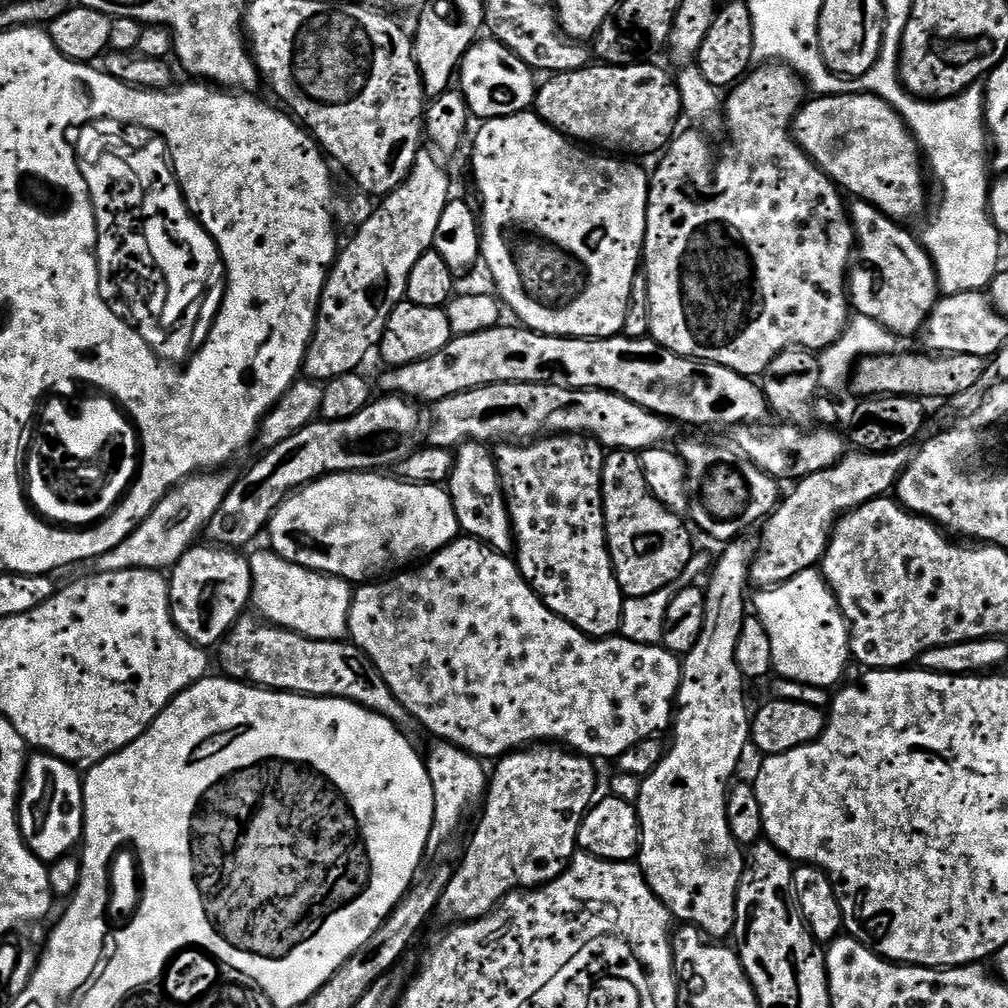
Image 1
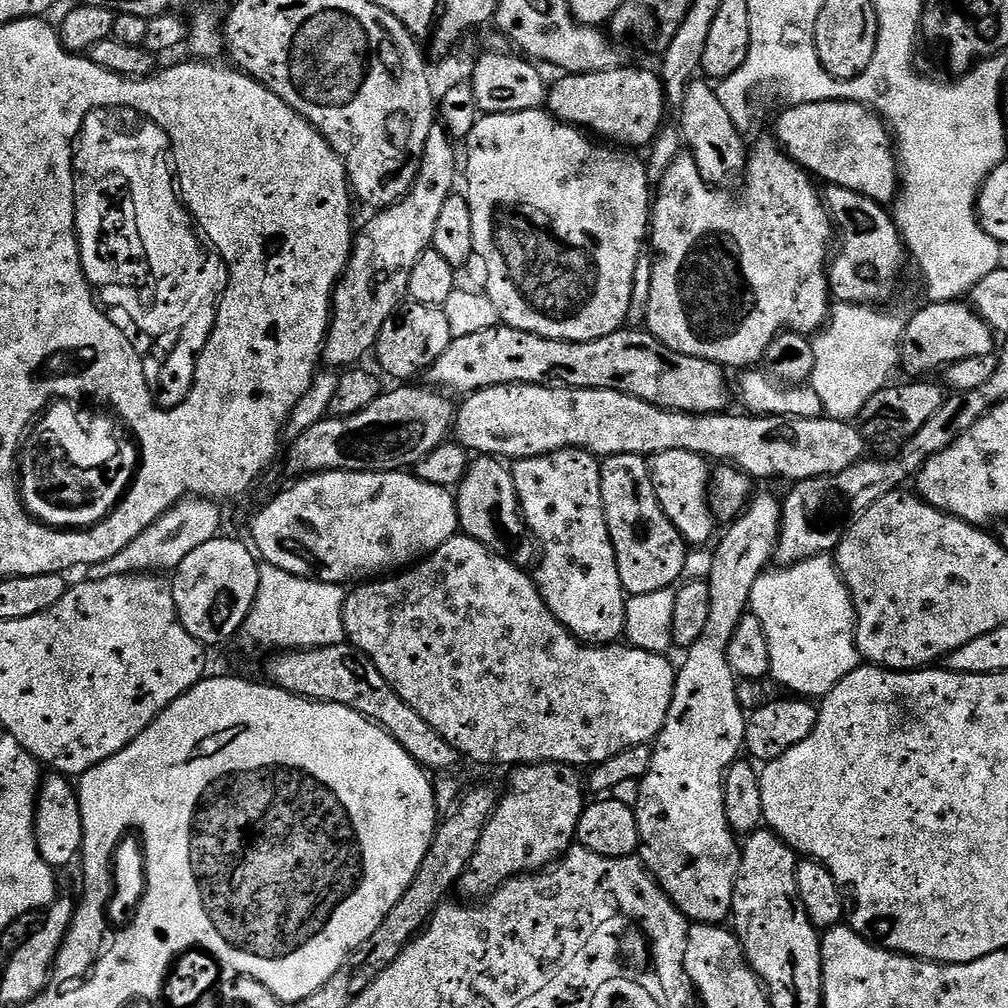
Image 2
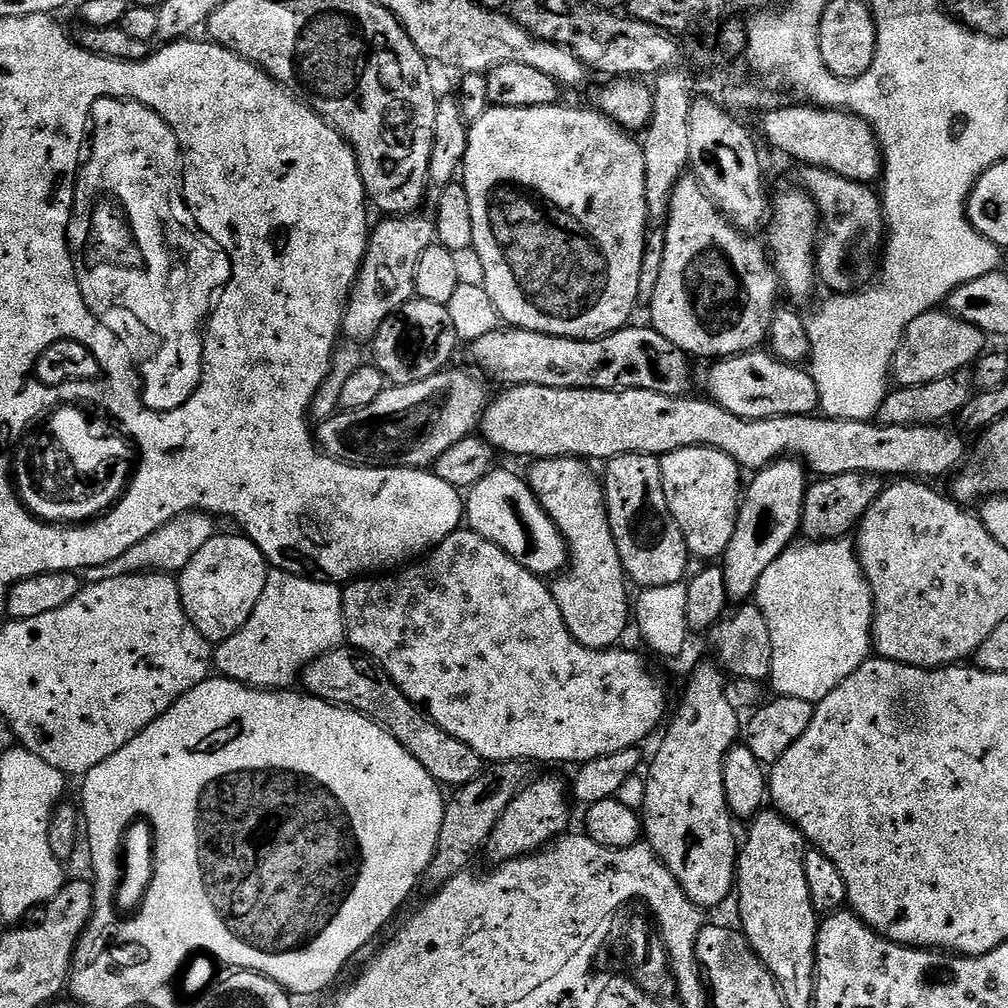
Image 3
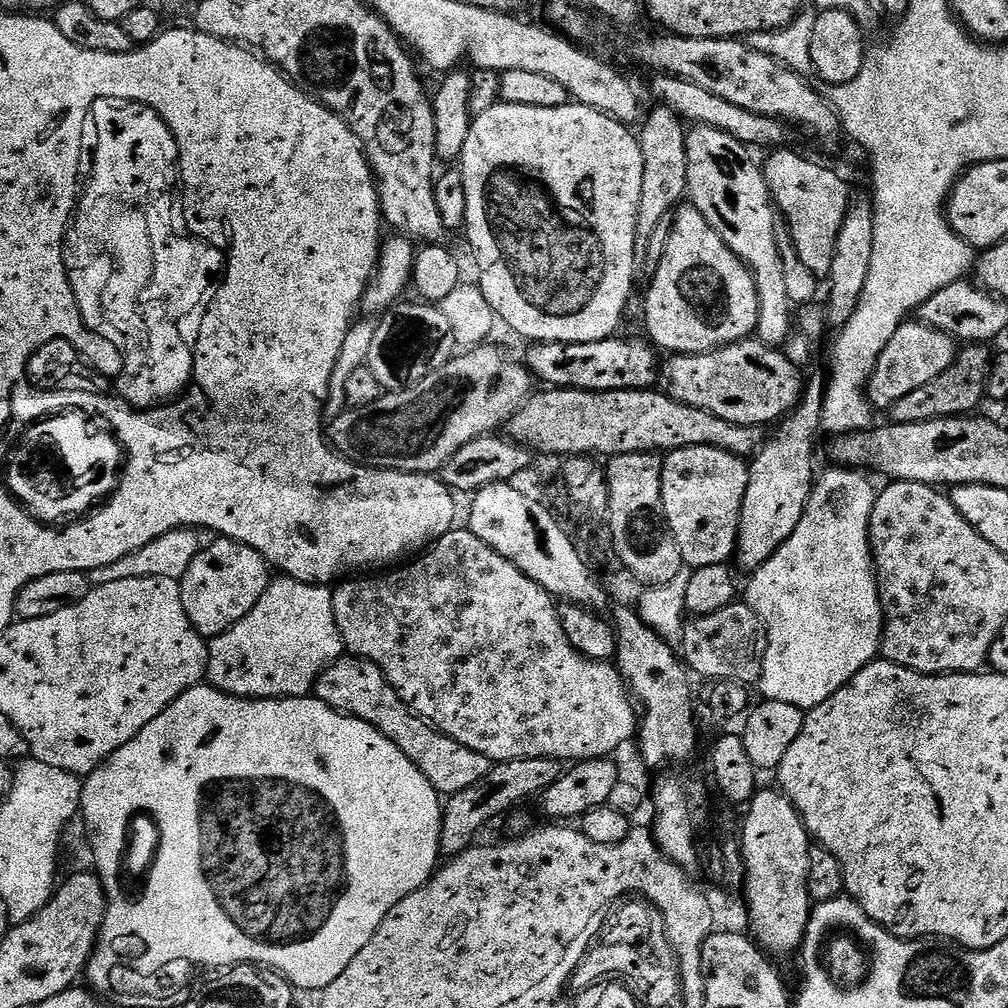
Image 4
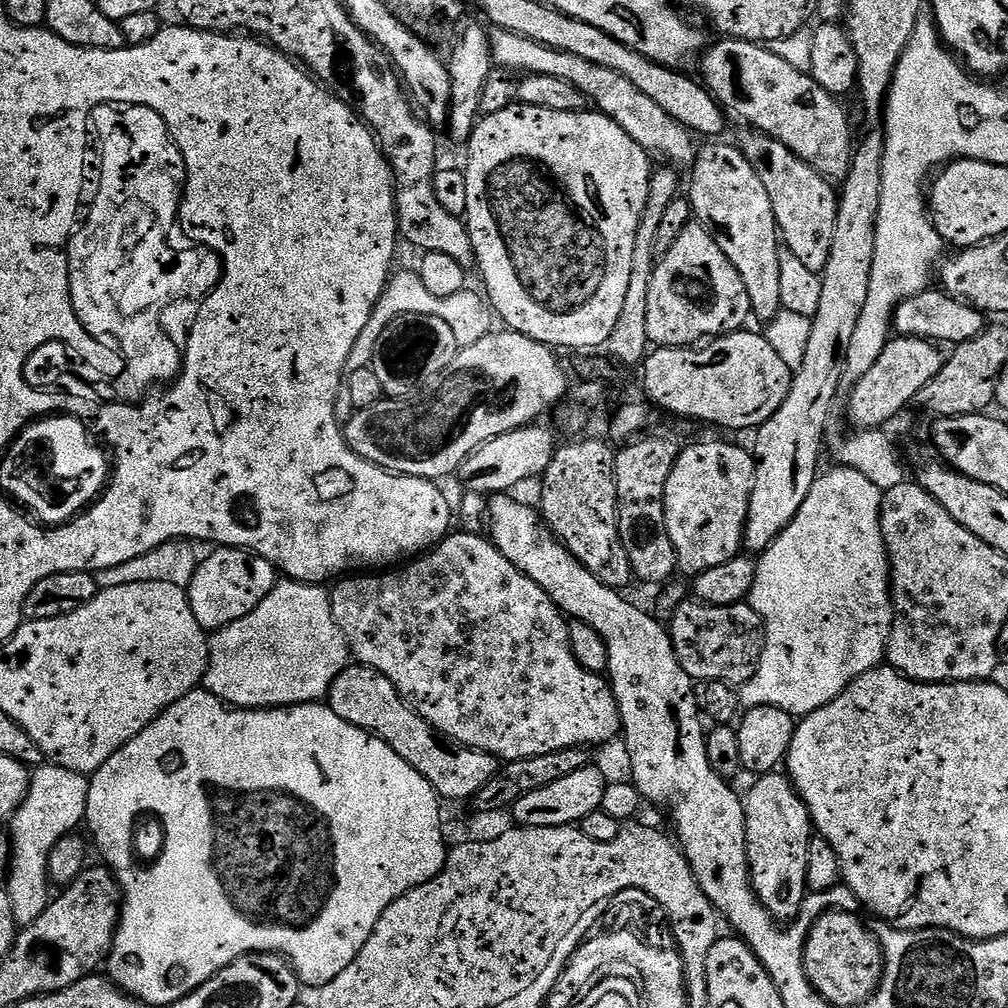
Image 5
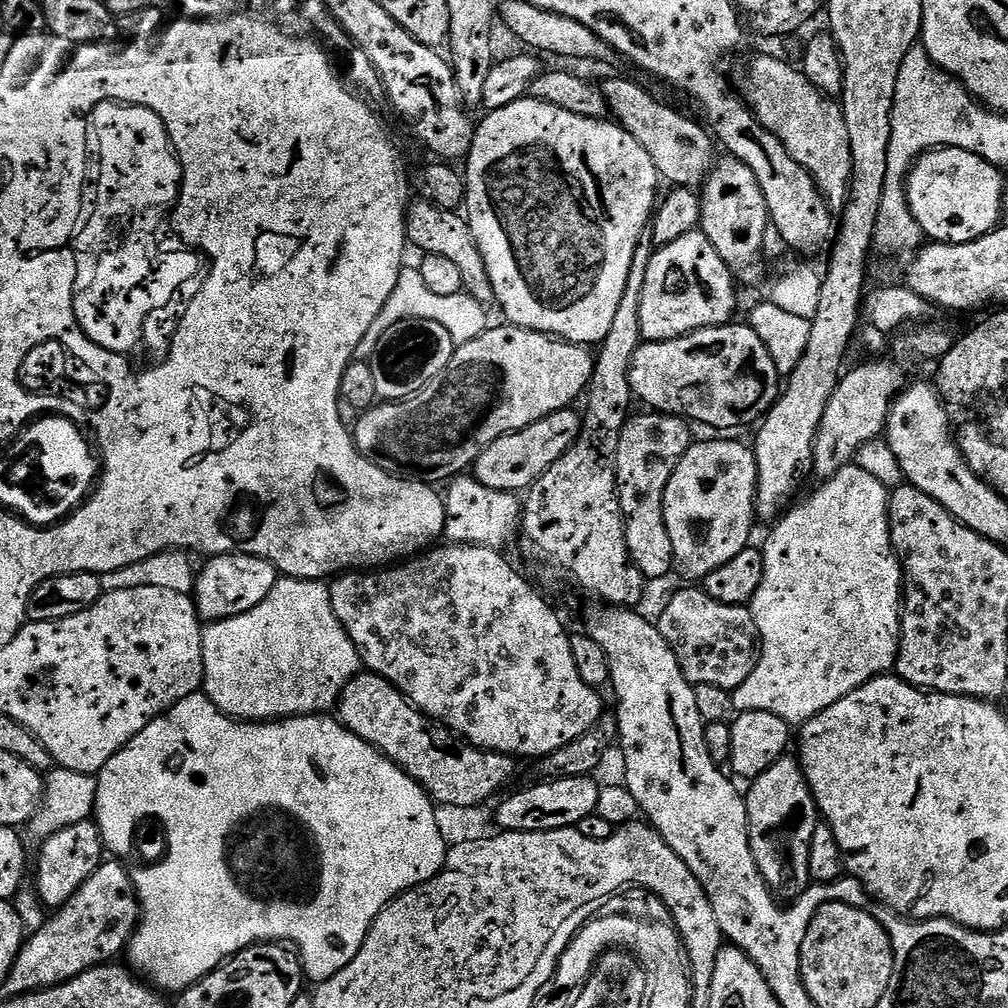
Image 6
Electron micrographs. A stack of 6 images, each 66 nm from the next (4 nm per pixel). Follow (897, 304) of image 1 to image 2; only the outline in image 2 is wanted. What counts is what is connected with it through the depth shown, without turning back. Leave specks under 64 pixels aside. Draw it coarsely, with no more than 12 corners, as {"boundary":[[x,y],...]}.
{"boundary":[[854,190],[822,195],[838,247],[831,299],[883,305],[904,239],[893,213]]}

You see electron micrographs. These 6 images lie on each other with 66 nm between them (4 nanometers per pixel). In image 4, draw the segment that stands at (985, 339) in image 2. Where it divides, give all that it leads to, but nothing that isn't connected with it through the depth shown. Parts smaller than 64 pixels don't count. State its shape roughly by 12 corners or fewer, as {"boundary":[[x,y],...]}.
{"boundary":[[905,322],[876,360],[866,395],[891,409],[958,355],[939,328]]}

